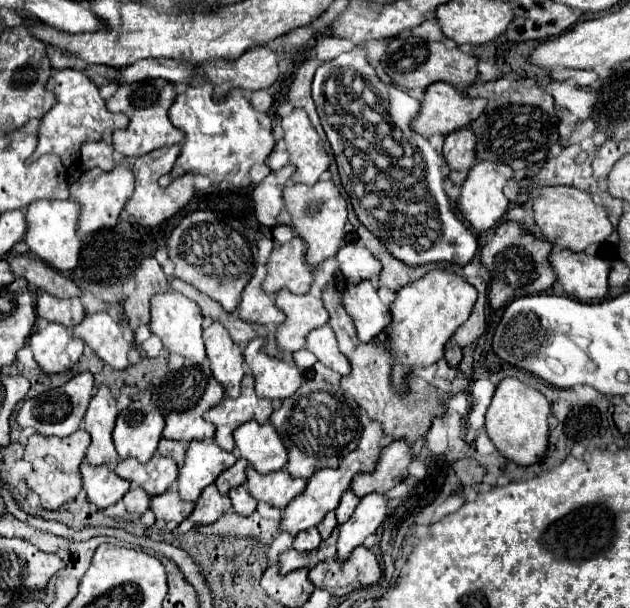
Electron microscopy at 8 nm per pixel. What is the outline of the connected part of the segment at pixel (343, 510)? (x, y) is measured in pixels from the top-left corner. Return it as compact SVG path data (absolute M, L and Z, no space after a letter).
M347 490L347 492L341 496L341 502L339 502L337 510L335 510L337 522L339 522L339 524L347 522L347 520L351 518L351 514L353 514L353 510L355 510L355 506L357 506L357 504L359 504L359 498L357 498L351 490Z

